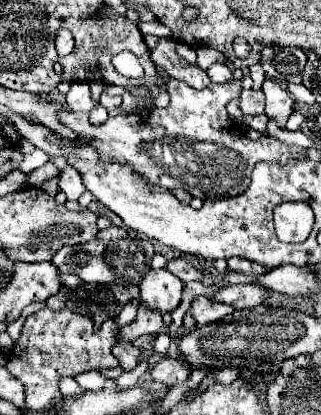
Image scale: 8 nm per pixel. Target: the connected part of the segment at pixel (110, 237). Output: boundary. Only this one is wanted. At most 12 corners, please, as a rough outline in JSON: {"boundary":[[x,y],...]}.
{"boundary":[[110,226],[52,262],[90,284],[140,284],[148,236]]}

